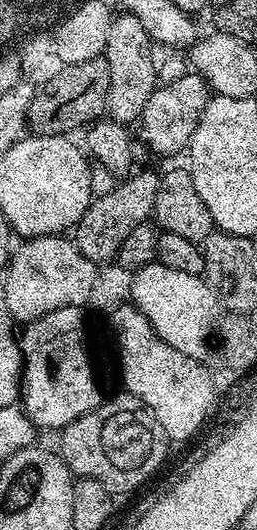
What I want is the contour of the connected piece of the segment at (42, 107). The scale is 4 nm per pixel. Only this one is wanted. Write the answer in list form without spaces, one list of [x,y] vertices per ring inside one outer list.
[[[103,58],[65,64],[61,74],[53,74],[43,91],[33,98],[29,115],[30,127],[45,136],[71,134],[74,133],[74,128],[86,129],[104,115],[109,82],[109,66]]]

